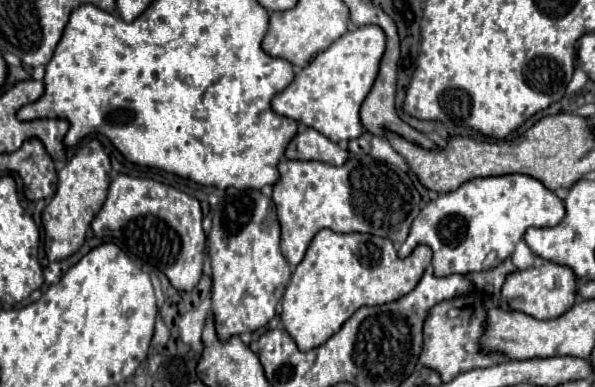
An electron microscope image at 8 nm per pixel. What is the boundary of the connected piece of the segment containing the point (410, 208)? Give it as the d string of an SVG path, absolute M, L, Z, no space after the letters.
M358 139L356 143L356 157L350 157L350 161L342 167L326 165L322 161L282 159L278 163L278 169L280 181L274 185L272 201L276 203L276 213L282 225L282 255L292 267L296 267L304 259L308 243L320 229L332 229L338 233L370 233L386 237L394 243L404 243L410 233L410 225L420 211L420 193L416 191L410 175L390 161L372 157L370 143L362 143L362 139Z

